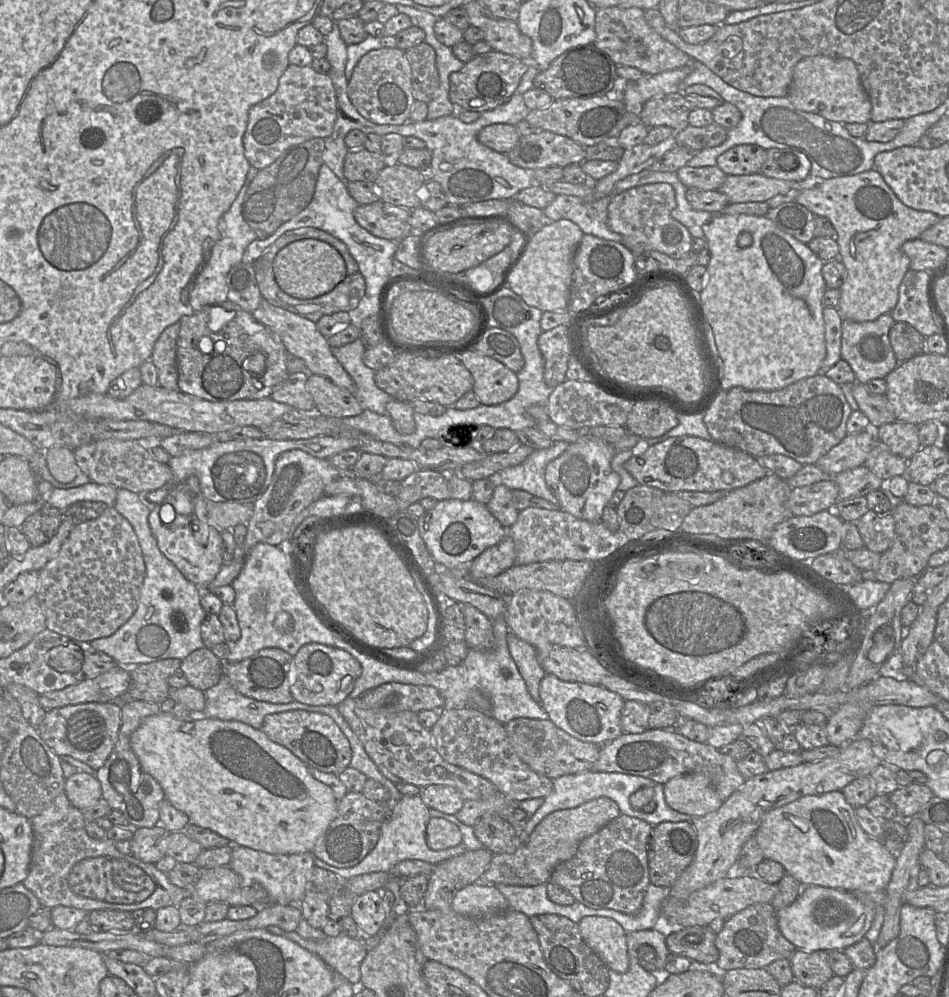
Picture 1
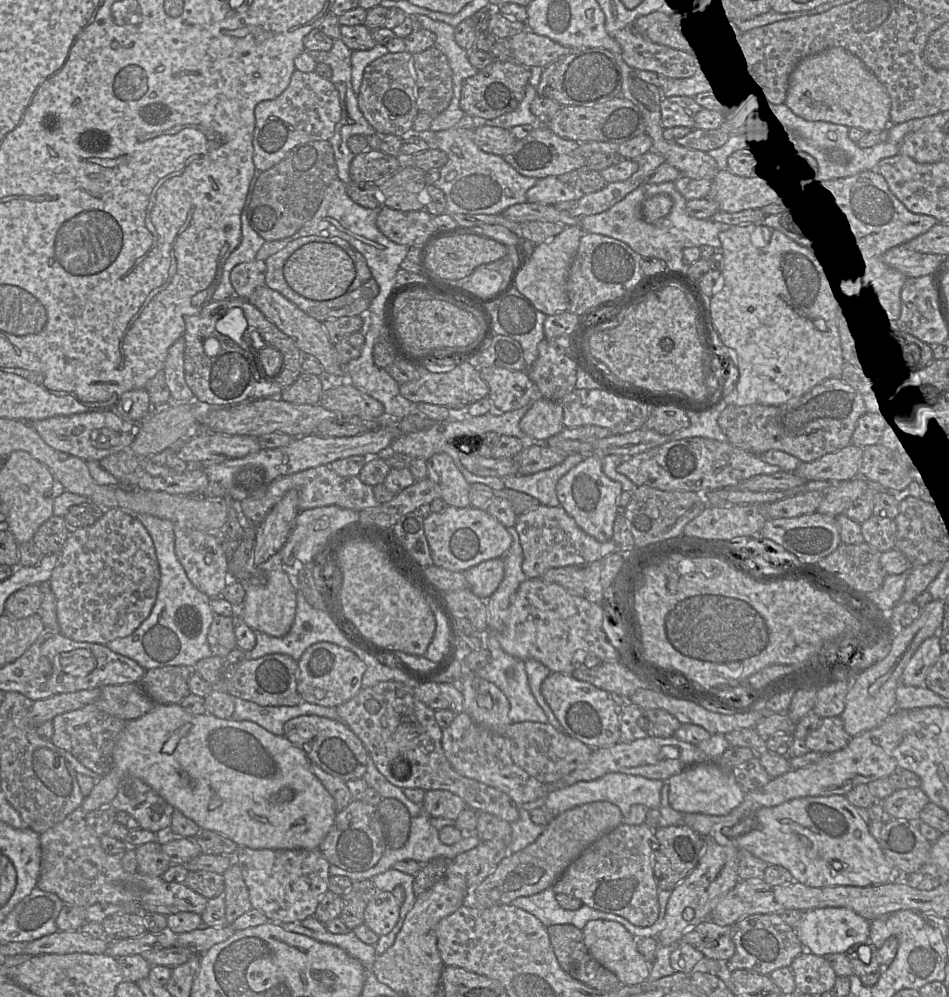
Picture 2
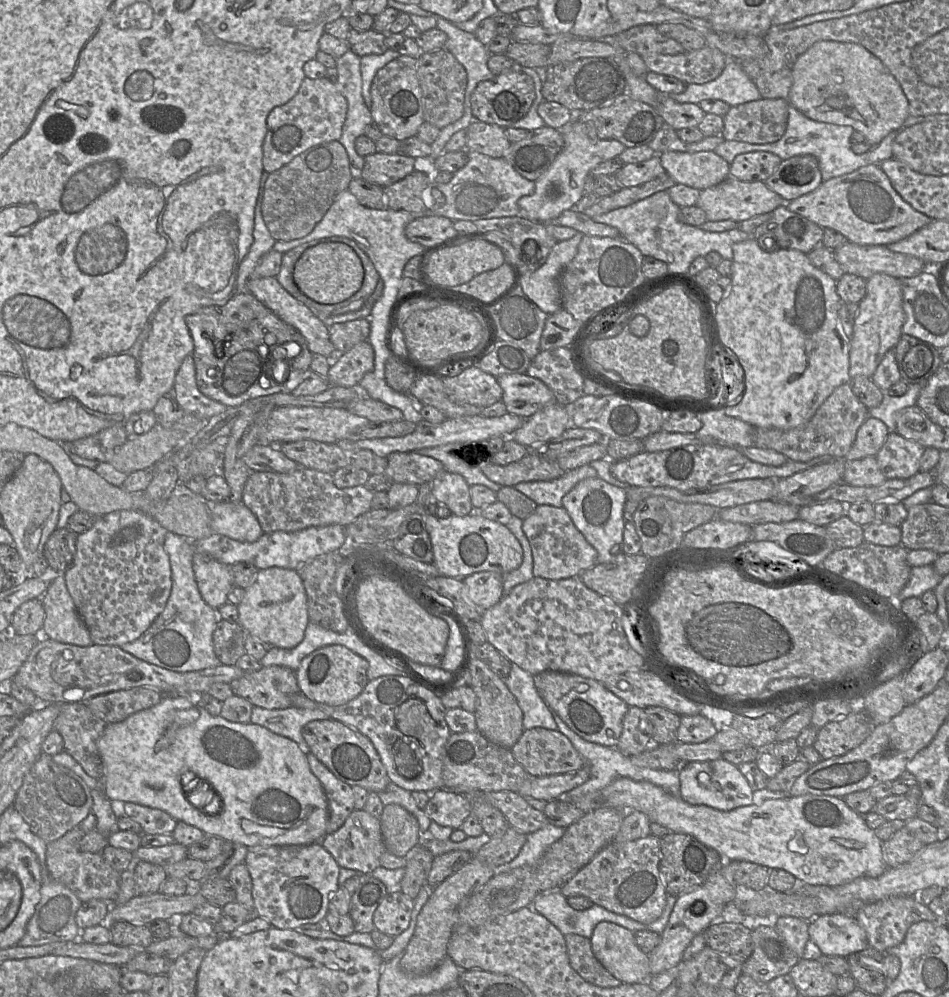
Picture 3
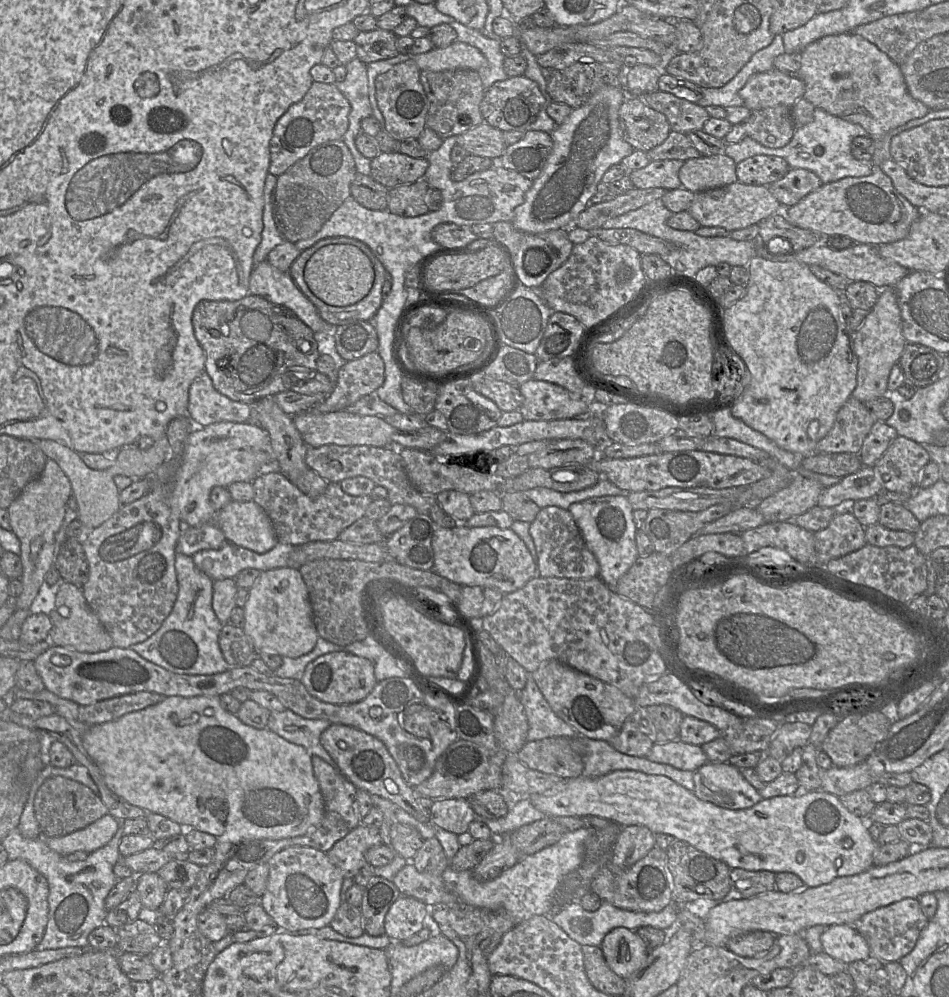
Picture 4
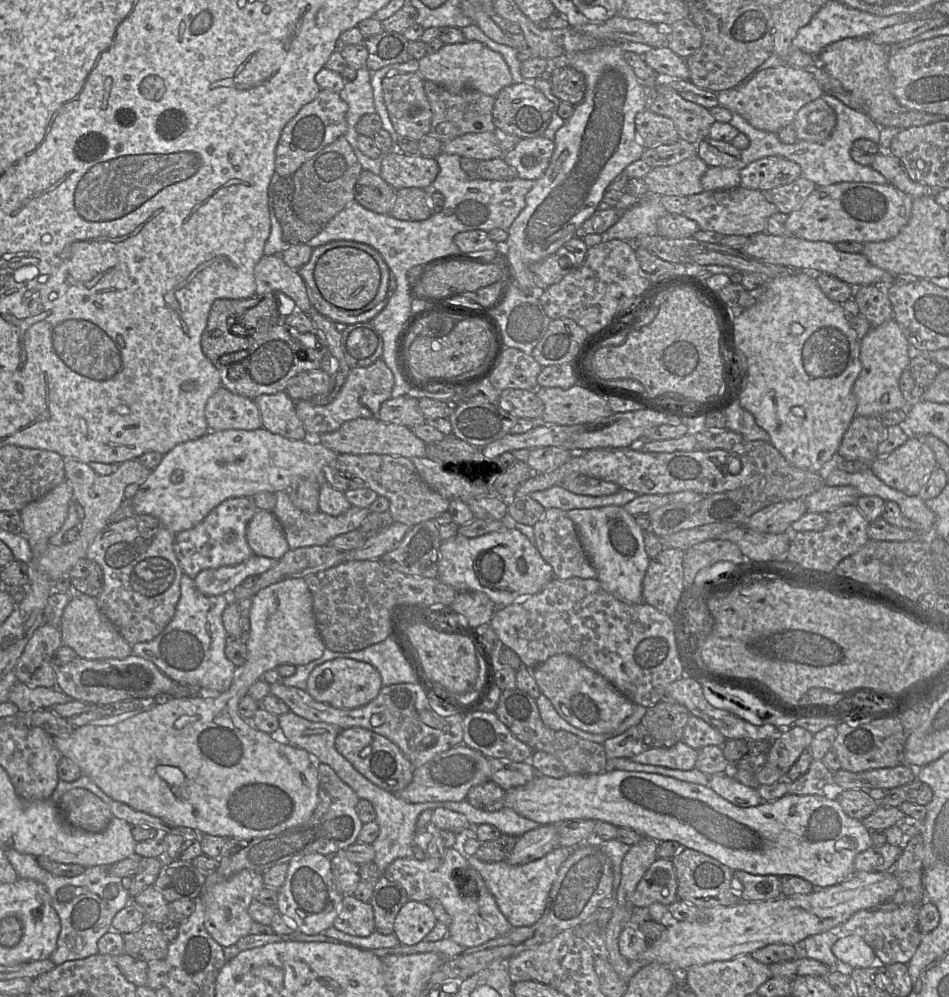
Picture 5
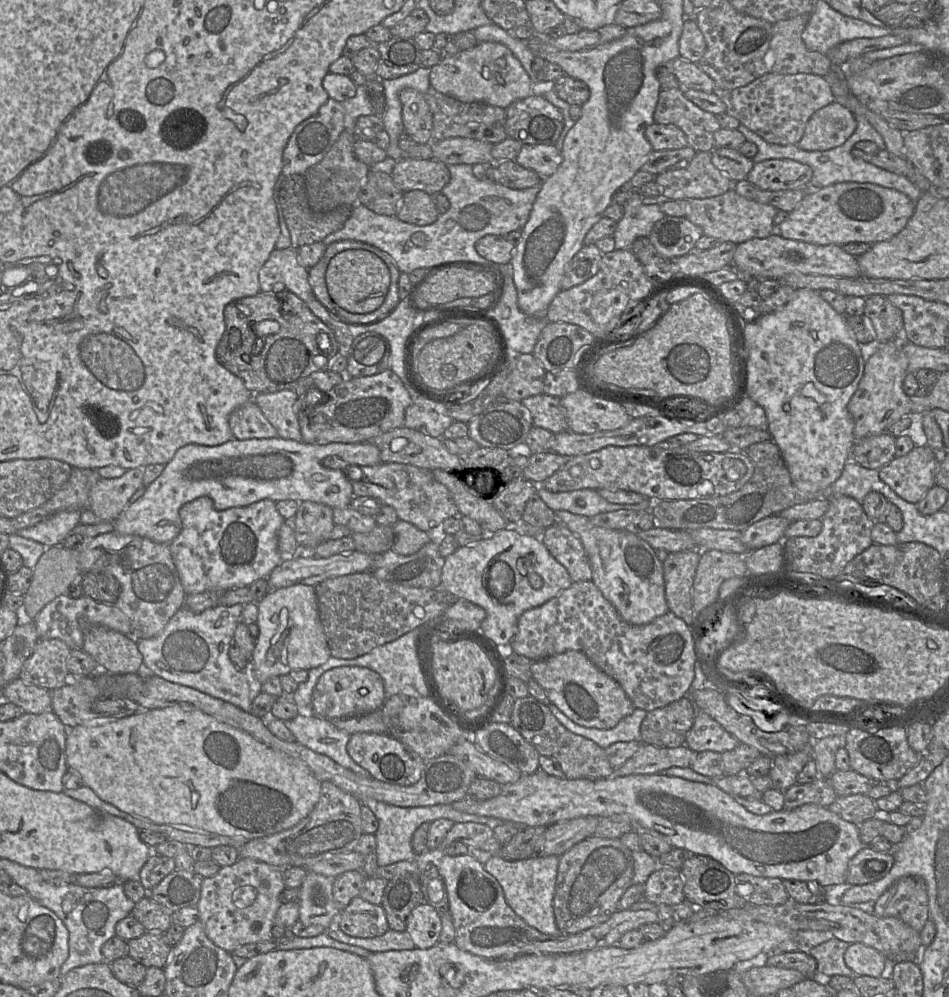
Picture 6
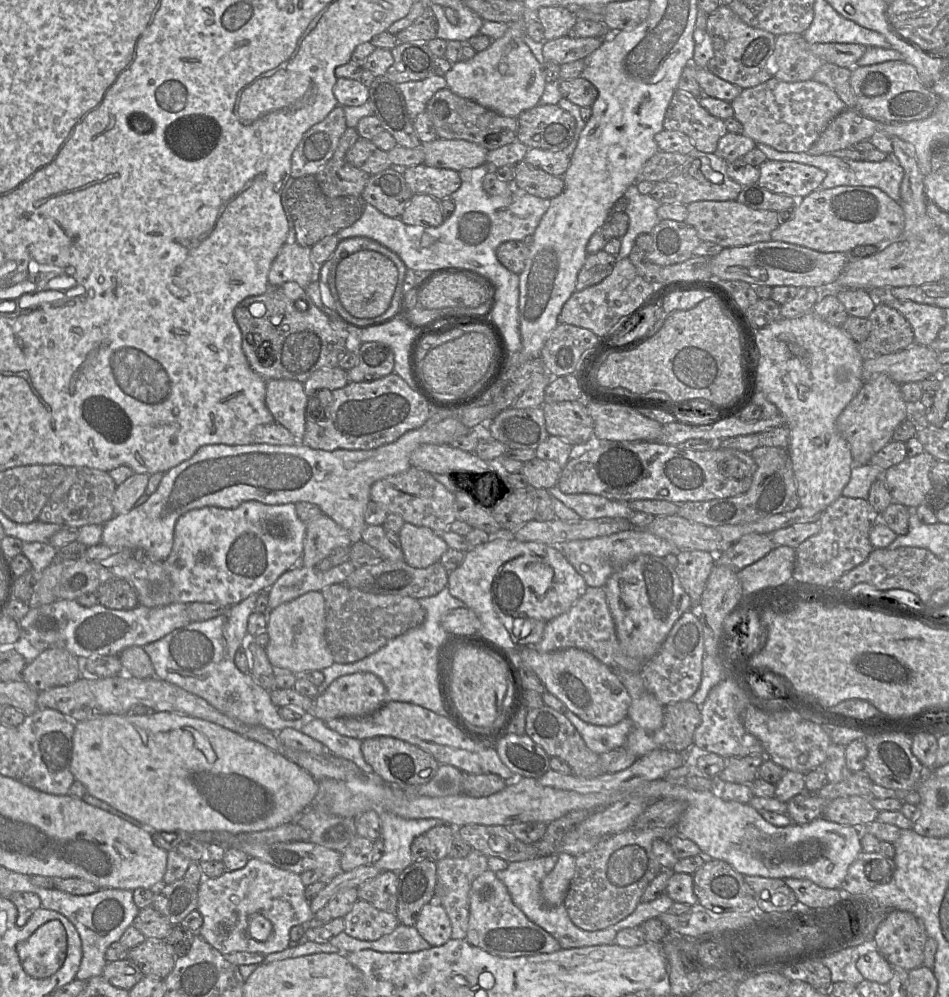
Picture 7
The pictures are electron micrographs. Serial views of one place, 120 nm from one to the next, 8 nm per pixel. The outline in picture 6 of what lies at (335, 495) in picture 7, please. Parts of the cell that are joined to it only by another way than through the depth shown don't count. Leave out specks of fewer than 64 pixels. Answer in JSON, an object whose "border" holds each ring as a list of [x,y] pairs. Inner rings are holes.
{"border":[[[281,437],[238,440],[233,438],[216,446],[188,444],[179,448],[165,465],[162,474],[145,490],[143,496],[128,505],[114,520],[114,531],[122,535],[135,535],[156,543],[170,544],[182,529],[180,508],[199,497],[209,497],[216,510],[248,506],[260,500],[312,501],[331,508],[350,506],[354,497],[352,484],[344,470],[350,465],[373,466],[381,463],[377,446],[371,443],[308,444]]]}

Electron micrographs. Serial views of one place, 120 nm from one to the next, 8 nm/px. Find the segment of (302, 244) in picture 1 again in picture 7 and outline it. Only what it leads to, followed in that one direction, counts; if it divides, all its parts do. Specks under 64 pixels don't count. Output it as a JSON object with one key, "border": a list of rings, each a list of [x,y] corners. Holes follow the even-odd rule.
{"border":[[[371,250],[355,252],[337,265],[335,286],[343,309],[356,318],[376,318],[389,308],[398,281],[395,264],[386,256]]]}

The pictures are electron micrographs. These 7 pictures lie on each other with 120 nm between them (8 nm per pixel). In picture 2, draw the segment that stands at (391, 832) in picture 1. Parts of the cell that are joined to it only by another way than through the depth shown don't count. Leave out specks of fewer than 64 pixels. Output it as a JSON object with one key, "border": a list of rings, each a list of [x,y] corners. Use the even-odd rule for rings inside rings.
{"border":[[[422,809],[418,816],[411,819],[410,832],[406,844],[399,849],[392,849],[387,847],[380,860],[372,868],[360,872],[350,872],[331,864],[329,867],[330,876],[344,876],[350,878],[353,882],[361,880],[372,880],[374,876],[392,869],[393,865],[399,861],[414,860],[417,861],[420,865],[423,865],[438,857],[454,859],[459,854],[473,849],[481,843],[477,835],[473,833],[464,835],[459,842],[453,845],[445,845],[440,841],[438,830],[436,830],[430,823],[430,819],[431,816]]]}

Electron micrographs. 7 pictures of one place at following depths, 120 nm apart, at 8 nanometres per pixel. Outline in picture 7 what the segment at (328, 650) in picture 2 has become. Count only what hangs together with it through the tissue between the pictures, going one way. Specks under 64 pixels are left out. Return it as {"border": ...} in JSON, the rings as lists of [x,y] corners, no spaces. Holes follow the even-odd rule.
{"border":[[[357,672],[338,677],[319,693],[314,699],[312,715],[324,722],[339,717],[363,717],[374,713],[388,701],[387,689],[378,676]]]}

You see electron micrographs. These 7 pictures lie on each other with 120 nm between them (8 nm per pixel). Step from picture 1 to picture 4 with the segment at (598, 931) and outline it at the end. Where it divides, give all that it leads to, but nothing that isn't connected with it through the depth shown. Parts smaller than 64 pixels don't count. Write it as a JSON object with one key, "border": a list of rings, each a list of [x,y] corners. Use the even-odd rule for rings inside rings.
{"border":[[[624,927],[609,931],[600,949],[610,969],[624,980],[645,963],[650,951],[635,931]]]}

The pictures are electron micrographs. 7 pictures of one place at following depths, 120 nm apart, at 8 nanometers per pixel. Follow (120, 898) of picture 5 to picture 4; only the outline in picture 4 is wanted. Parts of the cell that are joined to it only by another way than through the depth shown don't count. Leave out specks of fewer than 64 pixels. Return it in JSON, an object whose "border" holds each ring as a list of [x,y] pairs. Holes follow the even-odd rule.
{"border":[[[18,829],[11,831],[2,841],[9,860],[22,859],[41,873],[49,885],[48,922],[41,942],[35,950],[58,949],[64,947],[89,947],[88,936],[96,928],[105,924],[107,909],[105,899],[109,885],[93,885],[94,869],[87,860],[70,861],[65,856],[49,848],[40,838],[27,839]]]}

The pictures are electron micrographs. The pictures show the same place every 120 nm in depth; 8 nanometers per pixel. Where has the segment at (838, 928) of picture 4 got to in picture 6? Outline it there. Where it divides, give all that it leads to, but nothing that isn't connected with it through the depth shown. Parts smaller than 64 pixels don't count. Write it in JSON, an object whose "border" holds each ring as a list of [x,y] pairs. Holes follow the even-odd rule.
{"border":[[[863,943],[850,944],[845,951],[844,961],[855,975],[881,977],[889,969],[885,956]]]}

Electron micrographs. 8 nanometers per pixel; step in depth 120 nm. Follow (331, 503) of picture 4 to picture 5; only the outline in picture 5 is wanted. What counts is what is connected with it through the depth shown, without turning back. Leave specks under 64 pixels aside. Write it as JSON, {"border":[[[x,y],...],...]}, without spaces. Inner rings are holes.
{"border":[[[279,491],[274,494],[276,505],[272,513],[282,525],[290,549],[327,545],[336,536],[359,529],[369,513],[369,508],[356,506],[351,506],[345,513],[339,516],[331,516],[322,511],[306,513],[294,506],[287,491]]]}

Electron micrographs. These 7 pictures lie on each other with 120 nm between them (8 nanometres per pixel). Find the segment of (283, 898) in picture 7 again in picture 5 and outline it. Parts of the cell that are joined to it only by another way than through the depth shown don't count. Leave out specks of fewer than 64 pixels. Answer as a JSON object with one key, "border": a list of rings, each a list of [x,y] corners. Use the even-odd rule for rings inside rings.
{"border":[[[244,869],[216,883],[208,890],[202,890],[200,895],[205,905],[204,926],[219,945],[222,947],[235,945],[239,939],[250,934],[254,921],[248,909],[256,894],[263,888],[262,874]]]}

